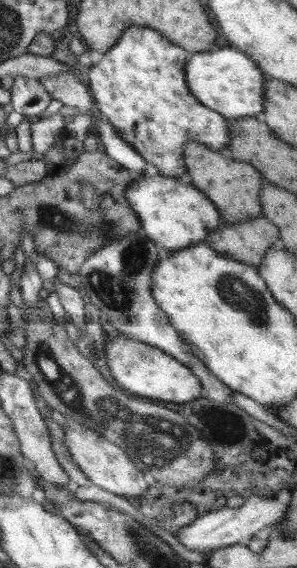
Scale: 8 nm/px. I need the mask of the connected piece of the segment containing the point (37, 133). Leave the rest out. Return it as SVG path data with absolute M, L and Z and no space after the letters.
M55 113L49 118L41 118L31 125L32 146L37 155L47 153L63 138L67 124L63 119L64 117L59 113Z

